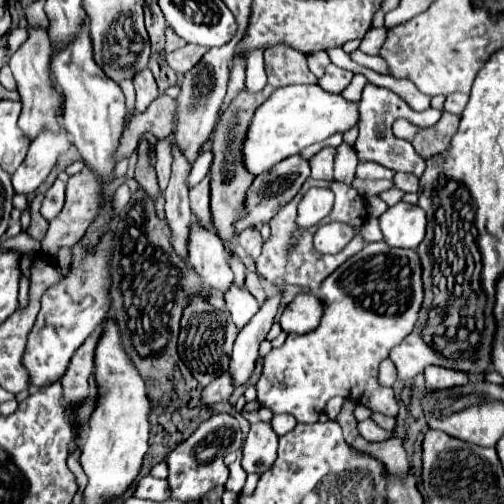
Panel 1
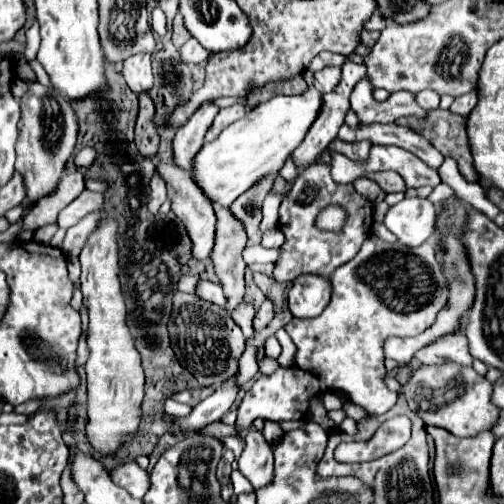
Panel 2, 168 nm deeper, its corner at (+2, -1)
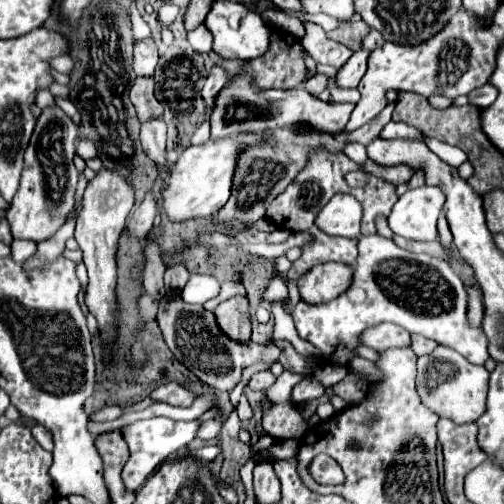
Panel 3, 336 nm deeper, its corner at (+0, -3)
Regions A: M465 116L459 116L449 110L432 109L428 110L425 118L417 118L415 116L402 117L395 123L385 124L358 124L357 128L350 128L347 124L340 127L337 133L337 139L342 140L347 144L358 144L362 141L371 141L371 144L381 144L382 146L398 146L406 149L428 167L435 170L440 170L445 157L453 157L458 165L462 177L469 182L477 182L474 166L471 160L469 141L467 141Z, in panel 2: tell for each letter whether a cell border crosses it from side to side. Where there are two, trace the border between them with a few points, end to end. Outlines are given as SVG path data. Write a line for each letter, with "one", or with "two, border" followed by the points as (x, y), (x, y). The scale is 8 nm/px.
A: two, border (395, 124), (406, 126), (423, 136), (444, 157)

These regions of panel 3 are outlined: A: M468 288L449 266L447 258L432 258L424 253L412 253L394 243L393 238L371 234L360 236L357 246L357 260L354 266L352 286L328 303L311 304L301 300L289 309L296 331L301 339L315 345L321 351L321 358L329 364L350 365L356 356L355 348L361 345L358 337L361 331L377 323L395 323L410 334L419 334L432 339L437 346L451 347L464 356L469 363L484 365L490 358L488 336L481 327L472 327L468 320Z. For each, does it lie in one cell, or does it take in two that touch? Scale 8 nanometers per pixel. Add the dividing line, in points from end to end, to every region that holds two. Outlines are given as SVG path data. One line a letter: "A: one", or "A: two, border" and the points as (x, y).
A: one

